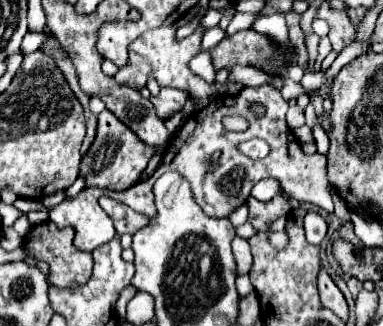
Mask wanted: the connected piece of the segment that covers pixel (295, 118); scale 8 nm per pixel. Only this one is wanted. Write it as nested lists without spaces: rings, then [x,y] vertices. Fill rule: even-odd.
[[[298,105],[289,107],[286,114],[286,121],[290,129],[294,130],[305,124],[305,114]]]

